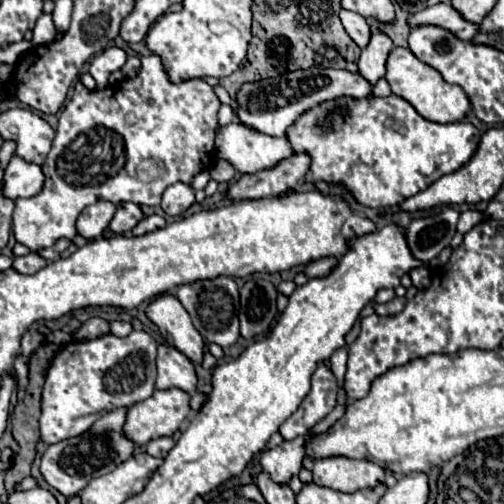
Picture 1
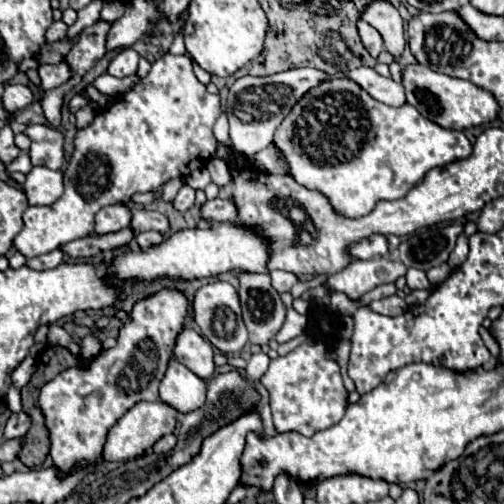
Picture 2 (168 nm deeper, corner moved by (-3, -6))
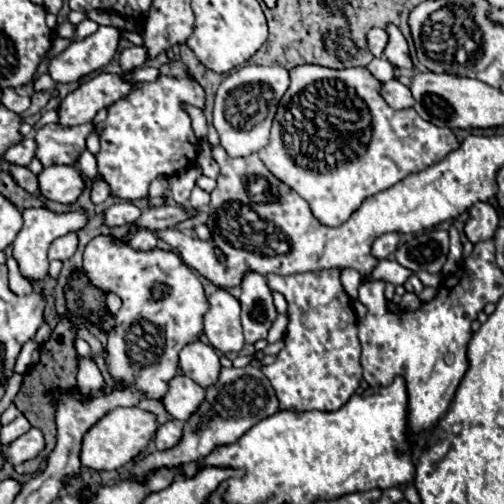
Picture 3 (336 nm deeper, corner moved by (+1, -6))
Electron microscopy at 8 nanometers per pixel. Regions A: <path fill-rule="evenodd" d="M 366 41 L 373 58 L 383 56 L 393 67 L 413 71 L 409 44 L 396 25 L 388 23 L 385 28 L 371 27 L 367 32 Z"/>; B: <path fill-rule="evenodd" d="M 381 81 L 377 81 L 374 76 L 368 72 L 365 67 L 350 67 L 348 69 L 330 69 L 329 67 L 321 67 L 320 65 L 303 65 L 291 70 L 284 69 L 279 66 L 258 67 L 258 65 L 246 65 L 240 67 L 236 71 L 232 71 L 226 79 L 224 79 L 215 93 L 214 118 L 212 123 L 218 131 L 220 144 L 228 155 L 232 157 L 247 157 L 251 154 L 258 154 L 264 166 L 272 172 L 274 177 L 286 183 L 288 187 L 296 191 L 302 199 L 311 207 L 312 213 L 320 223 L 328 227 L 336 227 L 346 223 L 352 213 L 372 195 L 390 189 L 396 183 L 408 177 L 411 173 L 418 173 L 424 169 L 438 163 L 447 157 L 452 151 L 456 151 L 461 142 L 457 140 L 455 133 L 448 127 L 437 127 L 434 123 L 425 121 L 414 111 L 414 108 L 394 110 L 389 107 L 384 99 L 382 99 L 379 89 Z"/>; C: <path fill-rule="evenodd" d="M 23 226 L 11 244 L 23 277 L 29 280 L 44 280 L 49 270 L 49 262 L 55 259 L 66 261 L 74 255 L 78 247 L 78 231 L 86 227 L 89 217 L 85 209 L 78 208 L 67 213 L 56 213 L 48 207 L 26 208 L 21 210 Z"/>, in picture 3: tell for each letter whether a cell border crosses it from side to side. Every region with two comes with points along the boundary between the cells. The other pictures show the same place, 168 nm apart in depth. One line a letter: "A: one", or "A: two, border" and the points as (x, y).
A: two, border (385, 28), (387, 43), (383, 48), (383, 55)
B: two, border (289, 70), (289, 85), (276, 108), (270, 125), (268, 141), (256, 153)
C: two, border (76, 234), (68, 233), (58, 237), (47, 250), (46, 256), (49, 261)

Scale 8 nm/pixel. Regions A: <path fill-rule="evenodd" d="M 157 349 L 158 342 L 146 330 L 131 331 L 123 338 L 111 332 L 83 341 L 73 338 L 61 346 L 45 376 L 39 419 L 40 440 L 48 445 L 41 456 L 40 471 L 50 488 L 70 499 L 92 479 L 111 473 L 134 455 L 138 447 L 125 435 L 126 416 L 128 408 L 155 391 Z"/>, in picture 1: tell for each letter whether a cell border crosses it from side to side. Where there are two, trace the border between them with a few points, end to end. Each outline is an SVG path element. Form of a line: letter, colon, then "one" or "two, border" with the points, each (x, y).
A: two, border (128, 407), (124, 405), (112, 408), (102, 414), (83, 433), (69, 436), (48, 445)

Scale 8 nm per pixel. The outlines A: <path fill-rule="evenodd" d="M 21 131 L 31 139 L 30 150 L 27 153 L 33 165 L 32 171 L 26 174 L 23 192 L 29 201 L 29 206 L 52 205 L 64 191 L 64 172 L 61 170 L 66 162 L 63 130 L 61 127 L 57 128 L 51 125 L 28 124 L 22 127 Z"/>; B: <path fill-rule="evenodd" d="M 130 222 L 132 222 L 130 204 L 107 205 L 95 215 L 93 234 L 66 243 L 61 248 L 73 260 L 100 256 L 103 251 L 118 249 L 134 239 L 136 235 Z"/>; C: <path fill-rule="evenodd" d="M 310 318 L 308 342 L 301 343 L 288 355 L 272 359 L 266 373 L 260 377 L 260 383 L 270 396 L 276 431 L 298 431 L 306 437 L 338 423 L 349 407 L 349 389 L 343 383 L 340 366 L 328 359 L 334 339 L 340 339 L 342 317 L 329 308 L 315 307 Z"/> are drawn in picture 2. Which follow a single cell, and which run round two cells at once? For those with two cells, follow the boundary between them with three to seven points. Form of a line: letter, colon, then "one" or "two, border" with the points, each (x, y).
A: two, border (33, 166), (42, 165), (60, 170)
B: two, border (129, 226), (104, 234), (94, 232)
C: one

